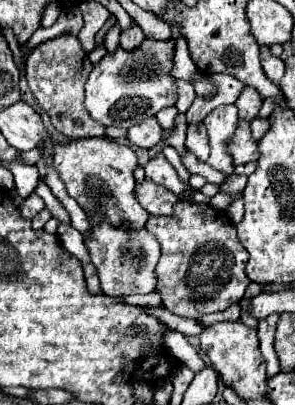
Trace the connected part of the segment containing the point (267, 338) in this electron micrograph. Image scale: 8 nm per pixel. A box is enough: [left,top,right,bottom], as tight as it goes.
[257,313,279,371]

